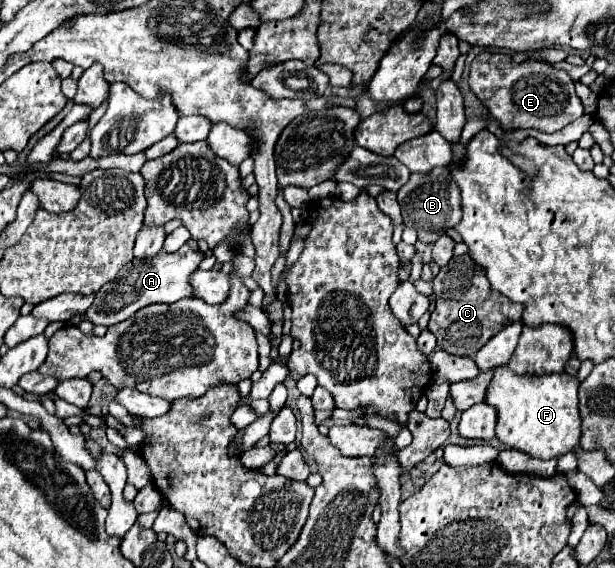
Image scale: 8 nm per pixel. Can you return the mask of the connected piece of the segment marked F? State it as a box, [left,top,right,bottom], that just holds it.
[485,366,581,460]

